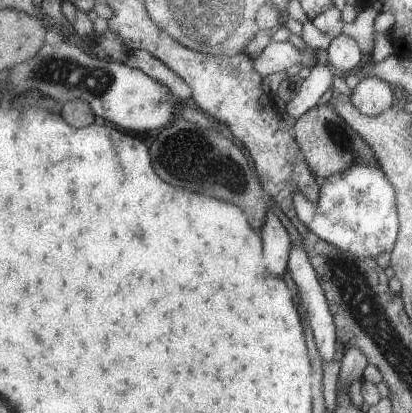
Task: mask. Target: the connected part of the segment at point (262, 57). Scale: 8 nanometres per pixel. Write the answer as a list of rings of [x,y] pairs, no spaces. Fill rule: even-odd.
[[[272,41],[254,60],[254,69],[262,74],[263,77],[274,72],[281,72],[287,70],[293,64],[301,62],[303,67],[308,66],[312,68],[315,66],[315,50],[311,47],[305,50],[297,50],[289,41],[275,42]]]

